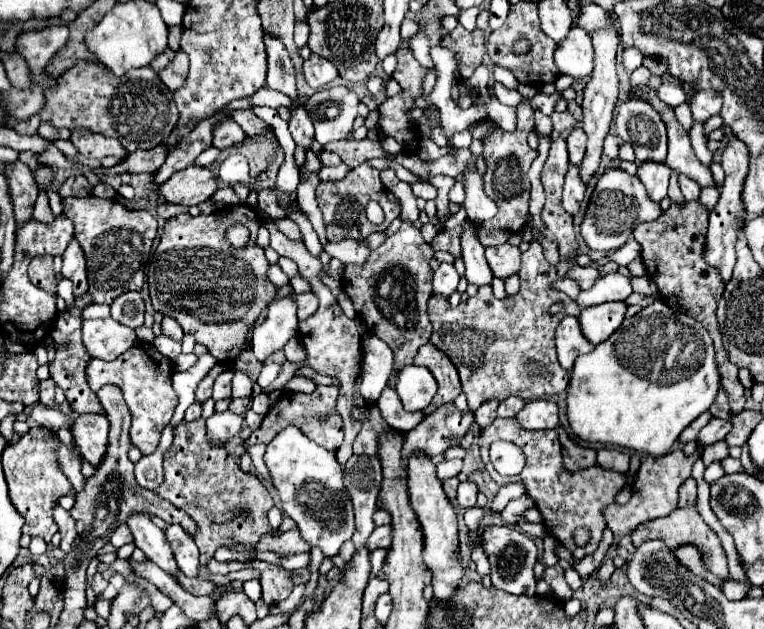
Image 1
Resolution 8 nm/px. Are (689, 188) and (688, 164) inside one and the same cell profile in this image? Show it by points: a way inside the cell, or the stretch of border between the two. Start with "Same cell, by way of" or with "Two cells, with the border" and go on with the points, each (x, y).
Two cells, with the border (679, 174), (684, 174), (686, 175), (686, 177), (693, 179), (700, 186), (701, 190)

